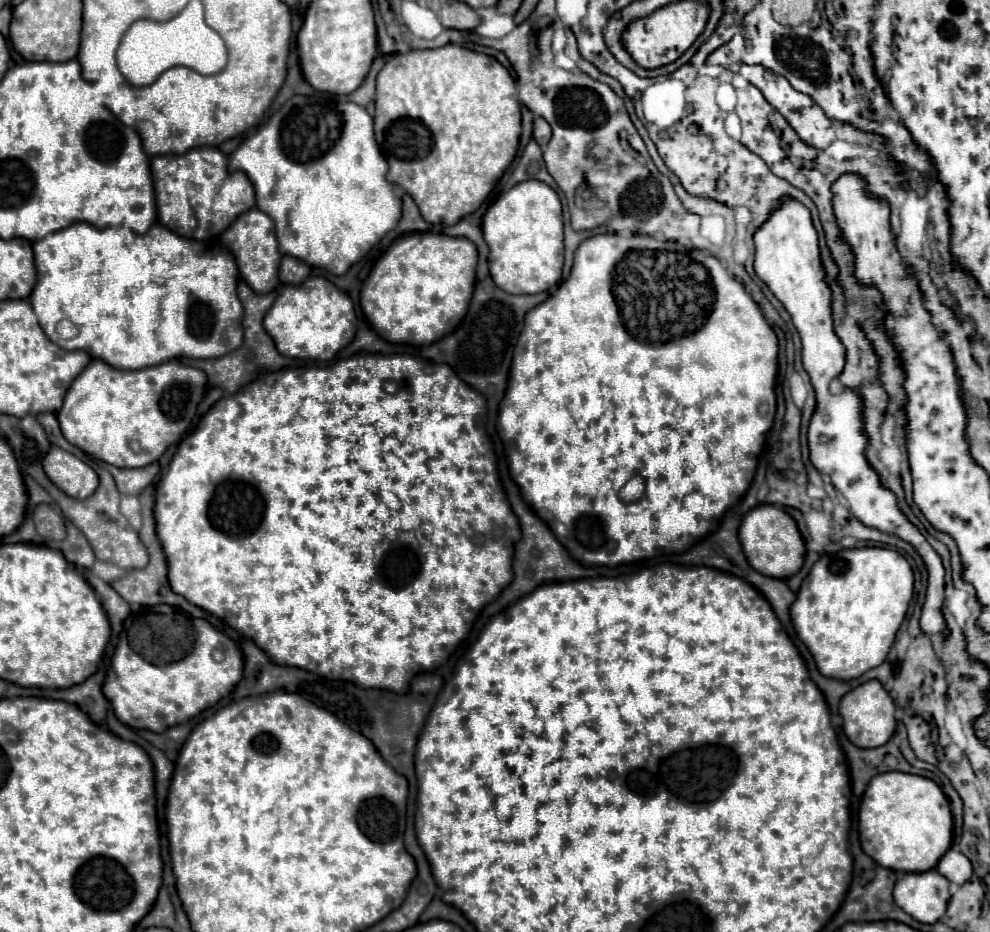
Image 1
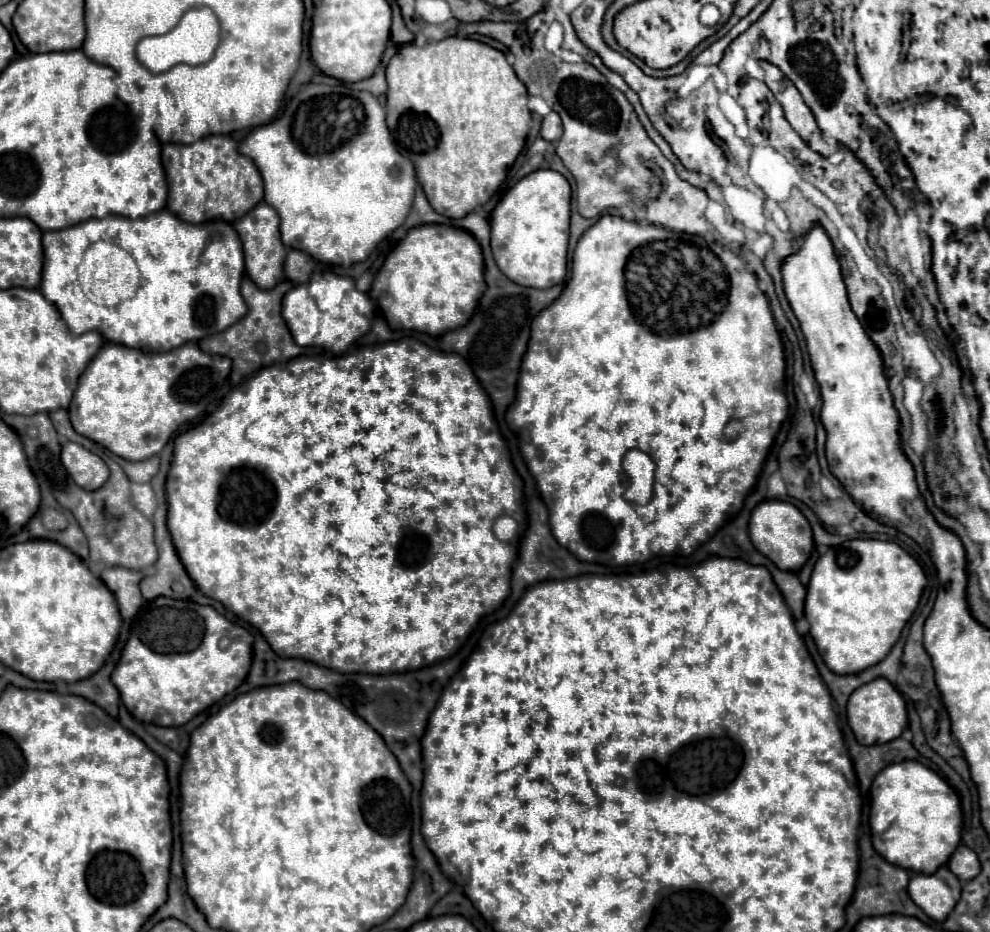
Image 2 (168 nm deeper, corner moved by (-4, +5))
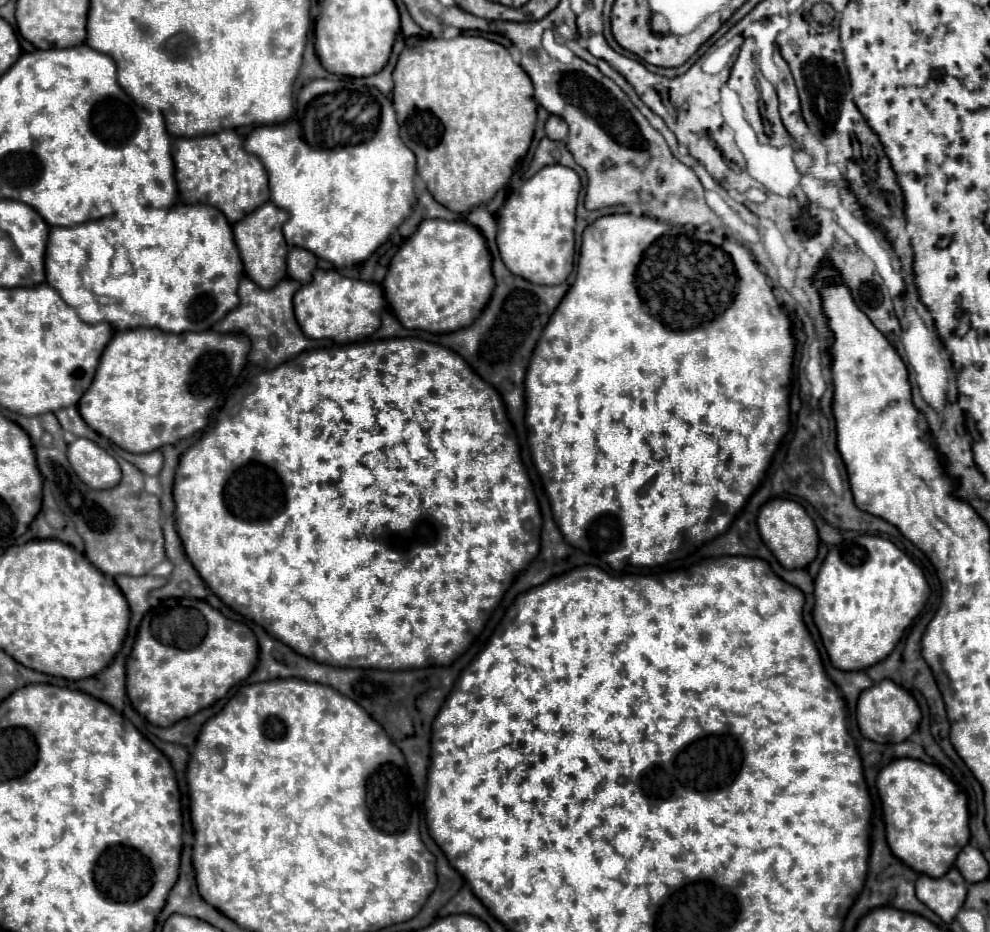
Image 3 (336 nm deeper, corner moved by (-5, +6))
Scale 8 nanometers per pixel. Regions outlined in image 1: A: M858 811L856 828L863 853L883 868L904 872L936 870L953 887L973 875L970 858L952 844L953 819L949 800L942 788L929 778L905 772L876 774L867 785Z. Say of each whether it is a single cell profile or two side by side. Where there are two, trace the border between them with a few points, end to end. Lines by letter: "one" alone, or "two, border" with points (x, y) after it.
A: two, border (952, 845), (937, 861), (934, 868)

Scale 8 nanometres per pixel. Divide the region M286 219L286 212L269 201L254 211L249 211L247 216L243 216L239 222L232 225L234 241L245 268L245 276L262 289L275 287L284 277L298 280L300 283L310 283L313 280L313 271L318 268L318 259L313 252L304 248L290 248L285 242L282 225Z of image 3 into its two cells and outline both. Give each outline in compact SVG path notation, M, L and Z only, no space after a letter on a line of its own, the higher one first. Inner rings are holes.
M271 201L249 211L239 222L232 225L234 241L240 253L245 276L262 289L275 287L276 283L287 277L287 255L290 247L285 242L282 225L286 222L286 212L278 209Z
M291 247L287 255L287 277L300 283L310 283L317 269L317 257L304 248Z

